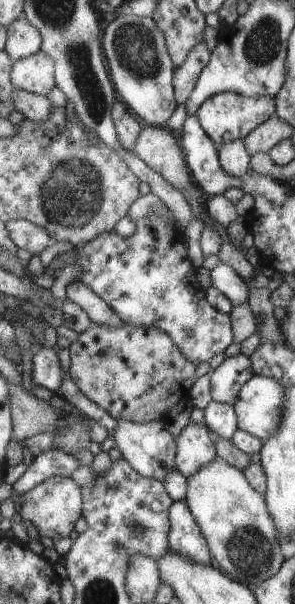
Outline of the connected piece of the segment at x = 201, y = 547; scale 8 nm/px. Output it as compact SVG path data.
M184 500L175 502L171 507L171 530L168 539L172 551L178 551L186 559L204 565L215 564L214 556L210 553L208 541L202 533L200 524Z

